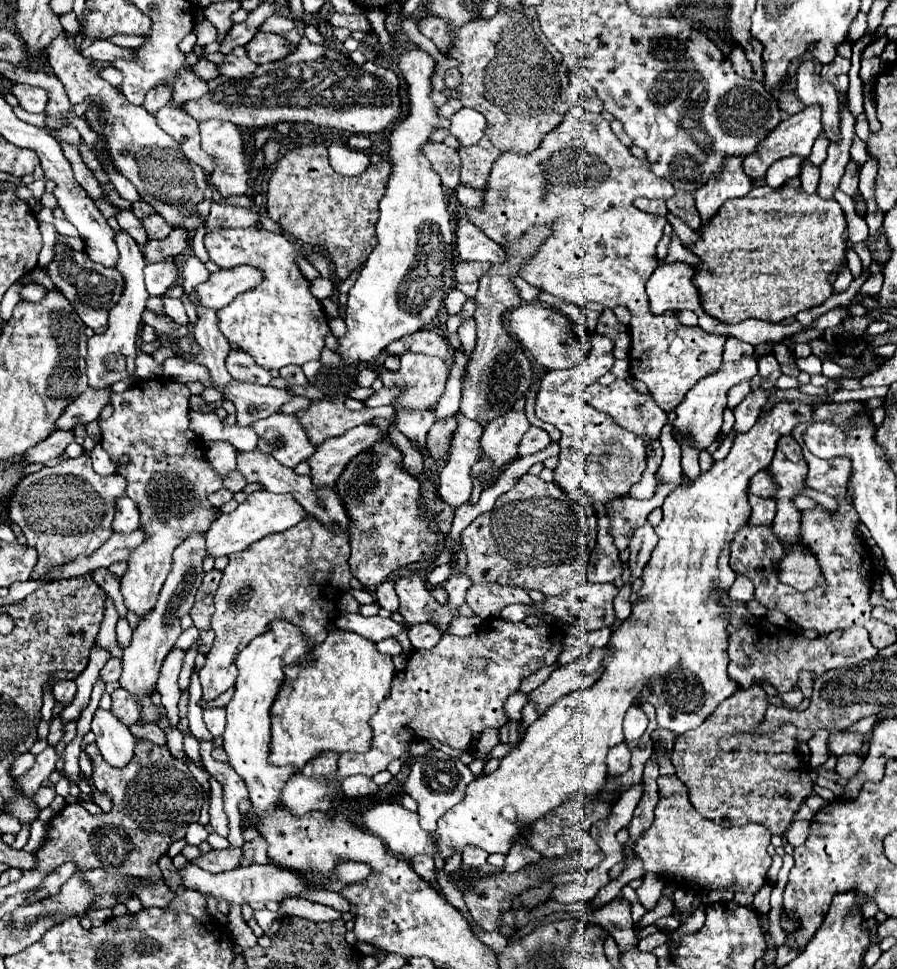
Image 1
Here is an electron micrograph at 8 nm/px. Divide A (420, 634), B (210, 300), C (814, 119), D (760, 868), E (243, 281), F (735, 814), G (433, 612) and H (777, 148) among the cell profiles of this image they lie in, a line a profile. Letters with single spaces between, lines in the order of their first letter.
A
B E
C H
D
F
G

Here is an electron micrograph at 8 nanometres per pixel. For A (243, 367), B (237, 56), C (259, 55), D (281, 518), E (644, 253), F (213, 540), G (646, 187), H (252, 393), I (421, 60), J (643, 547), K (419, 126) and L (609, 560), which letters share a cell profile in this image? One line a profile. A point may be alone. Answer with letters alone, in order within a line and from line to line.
A
B
C
D F
E G
H
I K
J
L

